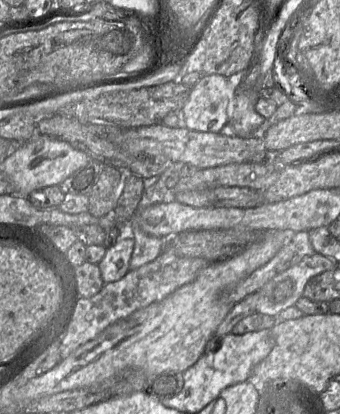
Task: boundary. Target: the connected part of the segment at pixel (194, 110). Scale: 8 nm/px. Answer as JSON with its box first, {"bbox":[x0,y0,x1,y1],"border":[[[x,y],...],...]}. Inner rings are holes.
{"bbox":[181,74,243,133],"border":[[[219,74],[201,75],[191,88],[188,98],[181,109],[181,126],[192,131],[220,133],[228,123],[227,108],[235,89],[242,83],[243,74],[225,77]]]}

